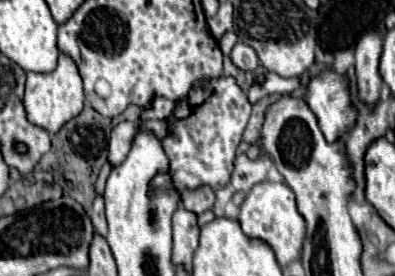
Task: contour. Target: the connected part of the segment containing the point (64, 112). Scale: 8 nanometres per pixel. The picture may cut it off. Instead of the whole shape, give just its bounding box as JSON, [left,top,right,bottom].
[23,53,85,135]

